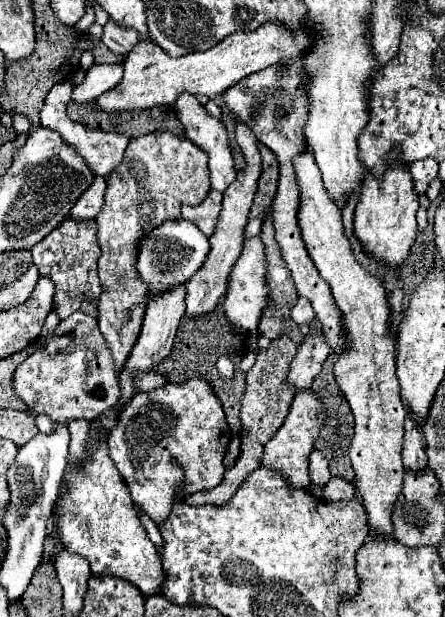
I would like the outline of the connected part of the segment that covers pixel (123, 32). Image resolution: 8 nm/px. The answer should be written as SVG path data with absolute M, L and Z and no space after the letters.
M109 20L103 28L103 44L117 56L127 56L135 44L139 42L139 36L131 28L121 28Z

